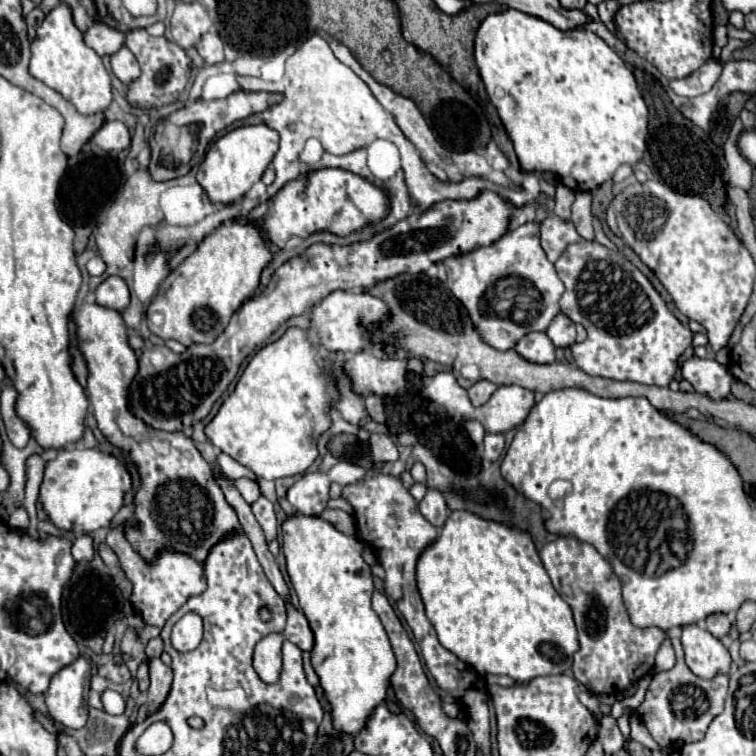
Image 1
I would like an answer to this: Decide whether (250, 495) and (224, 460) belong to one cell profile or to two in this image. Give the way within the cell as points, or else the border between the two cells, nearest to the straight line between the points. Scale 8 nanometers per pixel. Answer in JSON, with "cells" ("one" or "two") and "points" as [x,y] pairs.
{"cells":"two","points":[[234,481],[241,478],[248,478],[249,480],[253,480],[253,482],[257,483]]}

